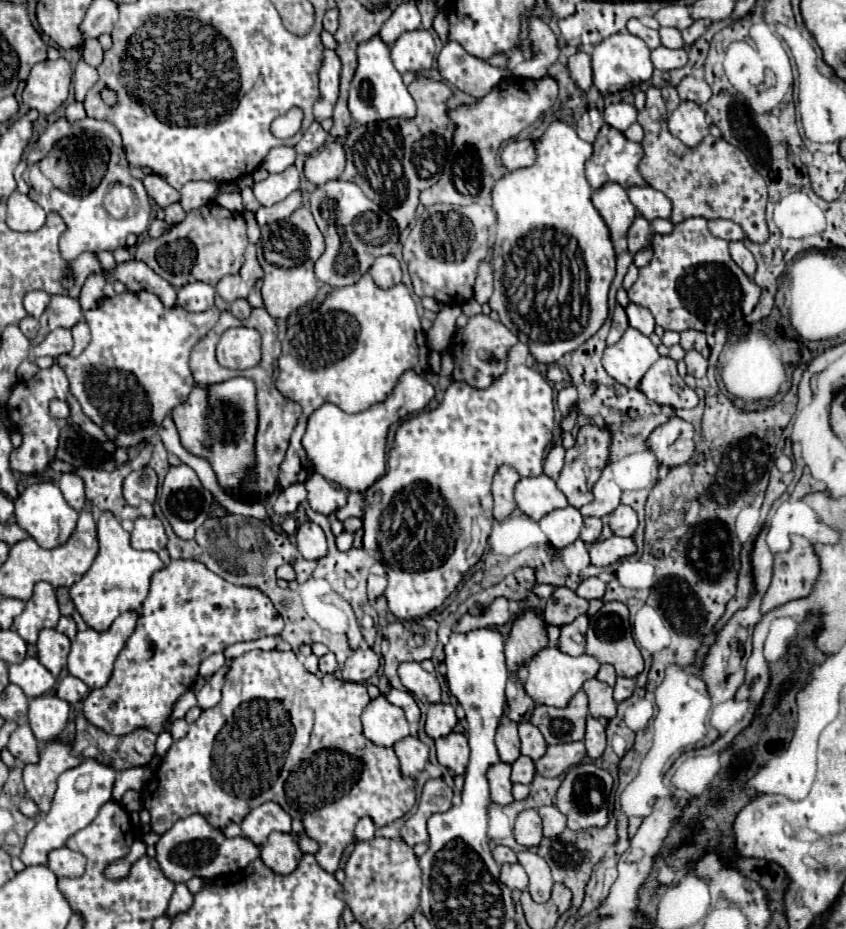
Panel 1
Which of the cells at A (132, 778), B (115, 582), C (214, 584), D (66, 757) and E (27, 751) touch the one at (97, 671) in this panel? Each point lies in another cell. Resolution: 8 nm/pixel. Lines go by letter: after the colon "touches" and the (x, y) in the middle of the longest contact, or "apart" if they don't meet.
A: apart
B: touches (113, 621)
C: touches (119, 653)
D: apart
E: apart

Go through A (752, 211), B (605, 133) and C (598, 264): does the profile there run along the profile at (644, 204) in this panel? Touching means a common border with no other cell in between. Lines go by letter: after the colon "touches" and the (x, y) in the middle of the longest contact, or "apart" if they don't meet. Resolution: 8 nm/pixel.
A: touches (665, 196)
B: touches (637, 185)
C: apart

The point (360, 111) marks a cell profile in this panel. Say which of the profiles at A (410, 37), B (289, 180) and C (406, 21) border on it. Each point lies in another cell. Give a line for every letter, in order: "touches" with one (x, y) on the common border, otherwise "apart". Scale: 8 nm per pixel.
A: touches (393, 62)
B: apart
C: touches (383, 40)

